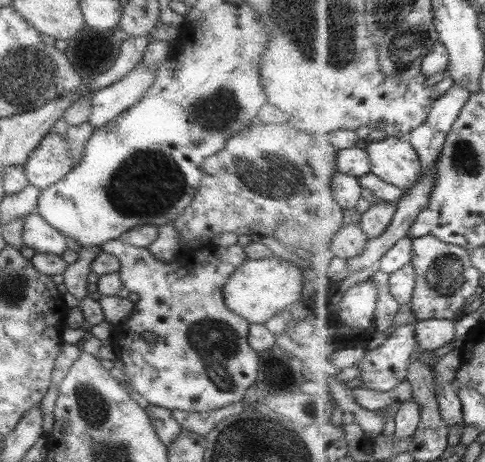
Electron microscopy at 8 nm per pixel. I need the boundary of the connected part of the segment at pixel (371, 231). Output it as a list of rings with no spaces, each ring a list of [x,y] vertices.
[[[378,201],[377,204],[365,207],[358,220],[368,234],[368,239],[383,236],[394,222],[398,211],[398,205],[388,201]]]

